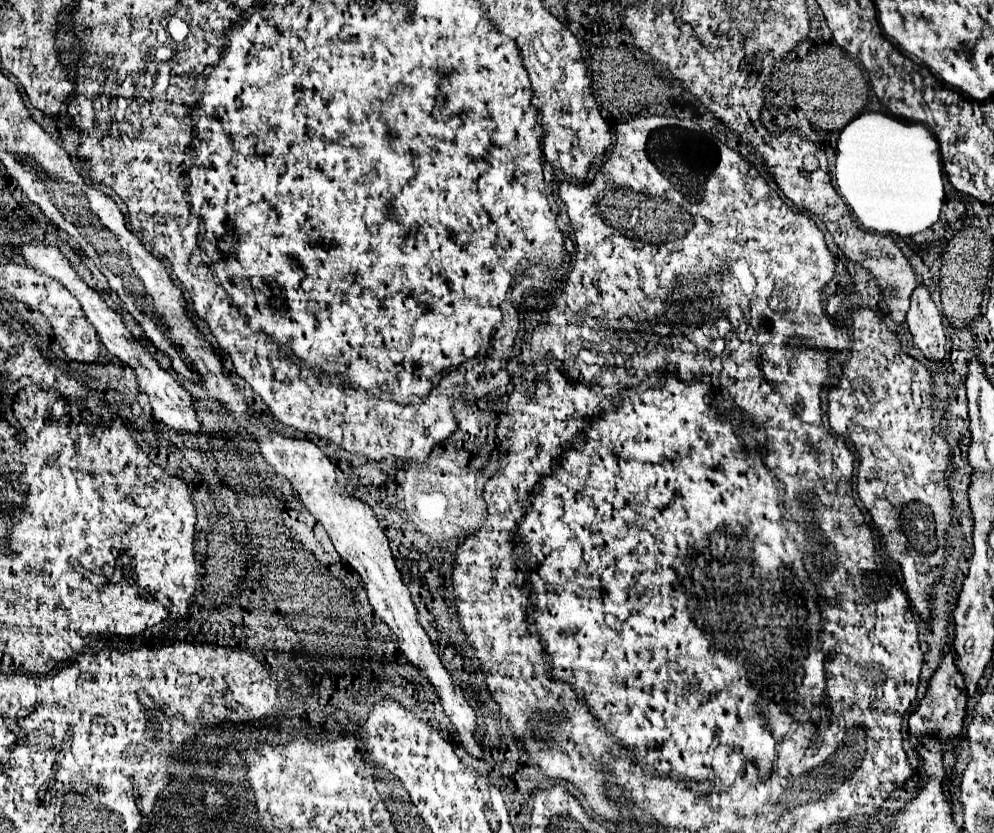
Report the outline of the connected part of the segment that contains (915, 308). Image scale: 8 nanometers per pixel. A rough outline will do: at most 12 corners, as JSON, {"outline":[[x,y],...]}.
{"outline":[[927,286],[911,296],[907,326],[927,358],[945,358],[943,316]]}

